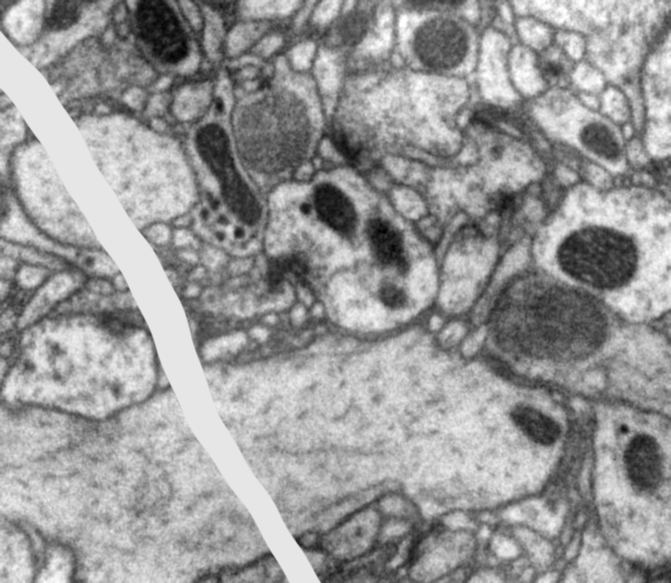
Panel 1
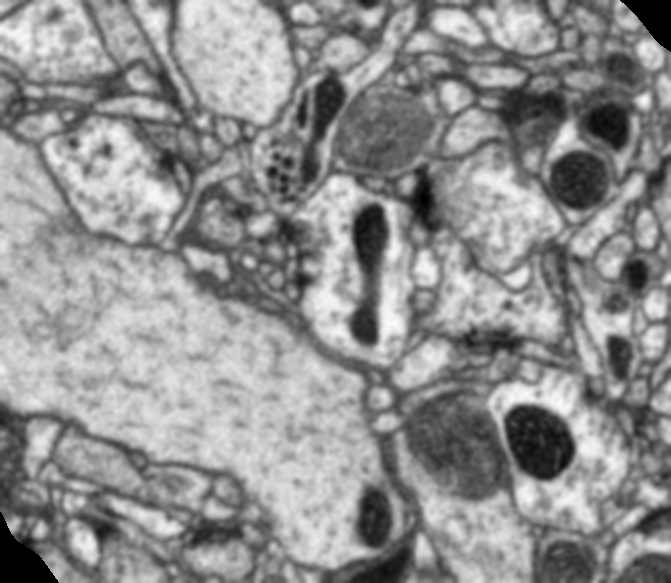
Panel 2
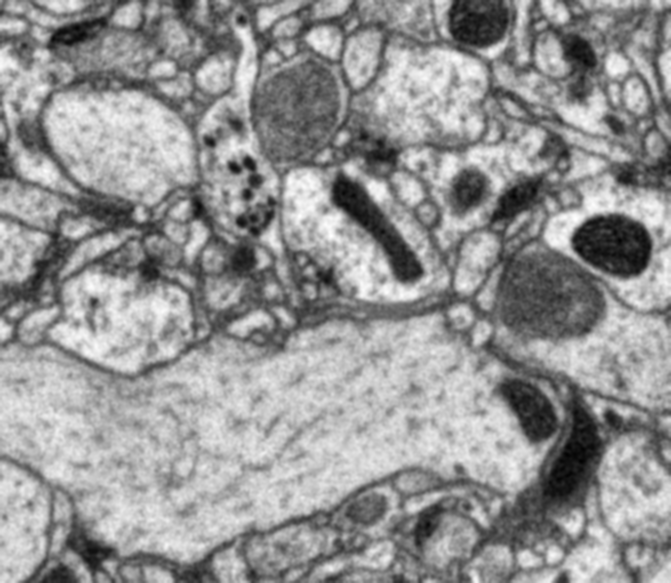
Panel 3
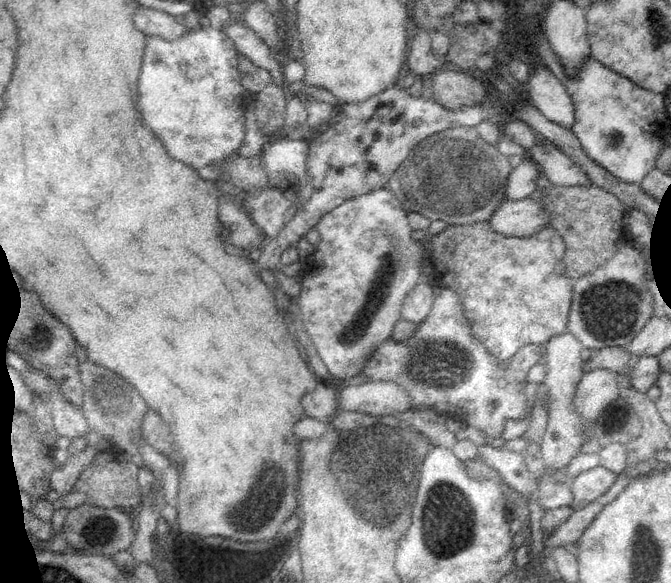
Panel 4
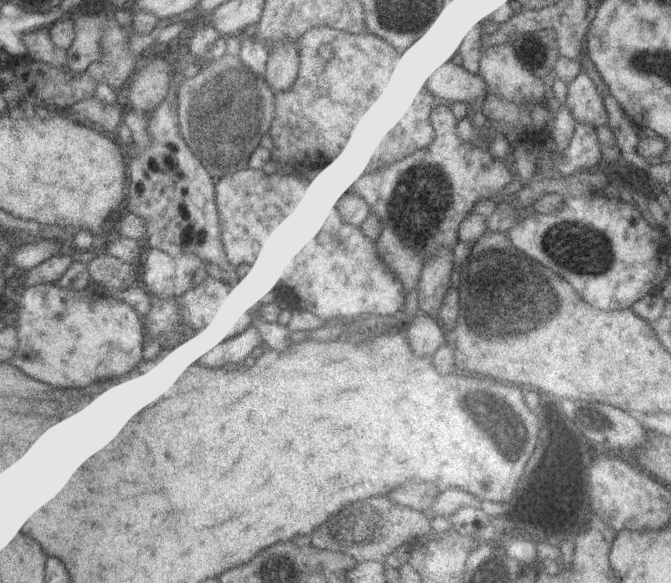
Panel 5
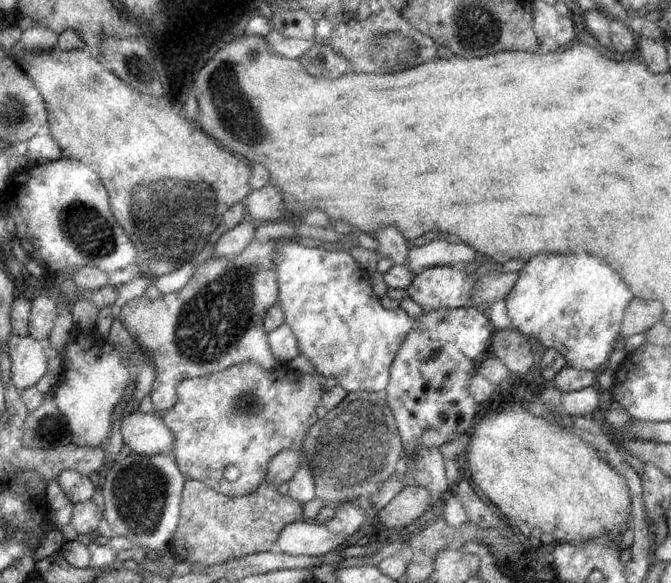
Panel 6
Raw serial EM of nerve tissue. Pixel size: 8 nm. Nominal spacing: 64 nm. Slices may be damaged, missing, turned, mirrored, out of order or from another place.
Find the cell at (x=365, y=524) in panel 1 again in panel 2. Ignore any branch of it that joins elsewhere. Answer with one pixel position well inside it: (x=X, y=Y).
(x=184, y=489)

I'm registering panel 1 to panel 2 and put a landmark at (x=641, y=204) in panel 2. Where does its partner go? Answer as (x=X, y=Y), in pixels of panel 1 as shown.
(x=508, y=17)

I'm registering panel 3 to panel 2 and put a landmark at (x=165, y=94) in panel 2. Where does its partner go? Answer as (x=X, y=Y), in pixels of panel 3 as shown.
(x=102, y=221)

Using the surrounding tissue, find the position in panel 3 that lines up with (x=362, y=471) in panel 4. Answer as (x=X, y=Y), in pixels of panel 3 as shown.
(x=536, y=306)

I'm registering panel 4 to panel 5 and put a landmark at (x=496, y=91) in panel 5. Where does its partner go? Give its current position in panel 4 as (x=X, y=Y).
(x=569, y=399)

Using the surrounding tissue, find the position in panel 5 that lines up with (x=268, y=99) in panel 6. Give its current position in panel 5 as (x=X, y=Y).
(x=462, y=440)

